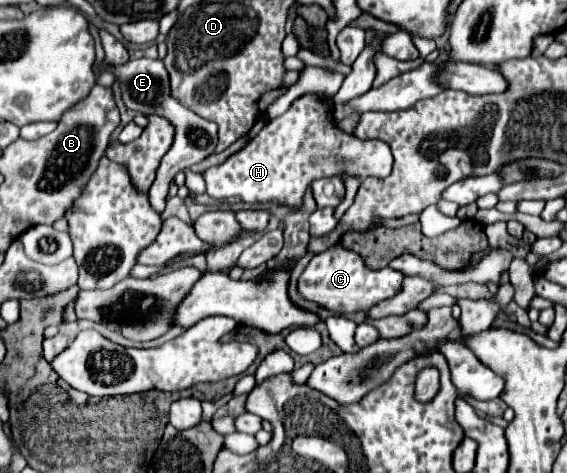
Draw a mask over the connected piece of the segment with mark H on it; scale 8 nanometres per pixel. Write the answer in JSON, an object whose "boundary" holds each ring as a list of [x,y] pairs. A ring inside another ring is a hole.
{"boundary":[[[302,95],[290,109],[268,121],[262,131],[226,163],[202,173],[206,191],[214,199],[238,199],[244,203],[280,201],[298,207],[310,183],[330,175],[368,175],[386,177],[392,167],[390,147],[382,141],[360,141],[354,135],[330,123],[330,105],[318,101],[318,95]]]}

